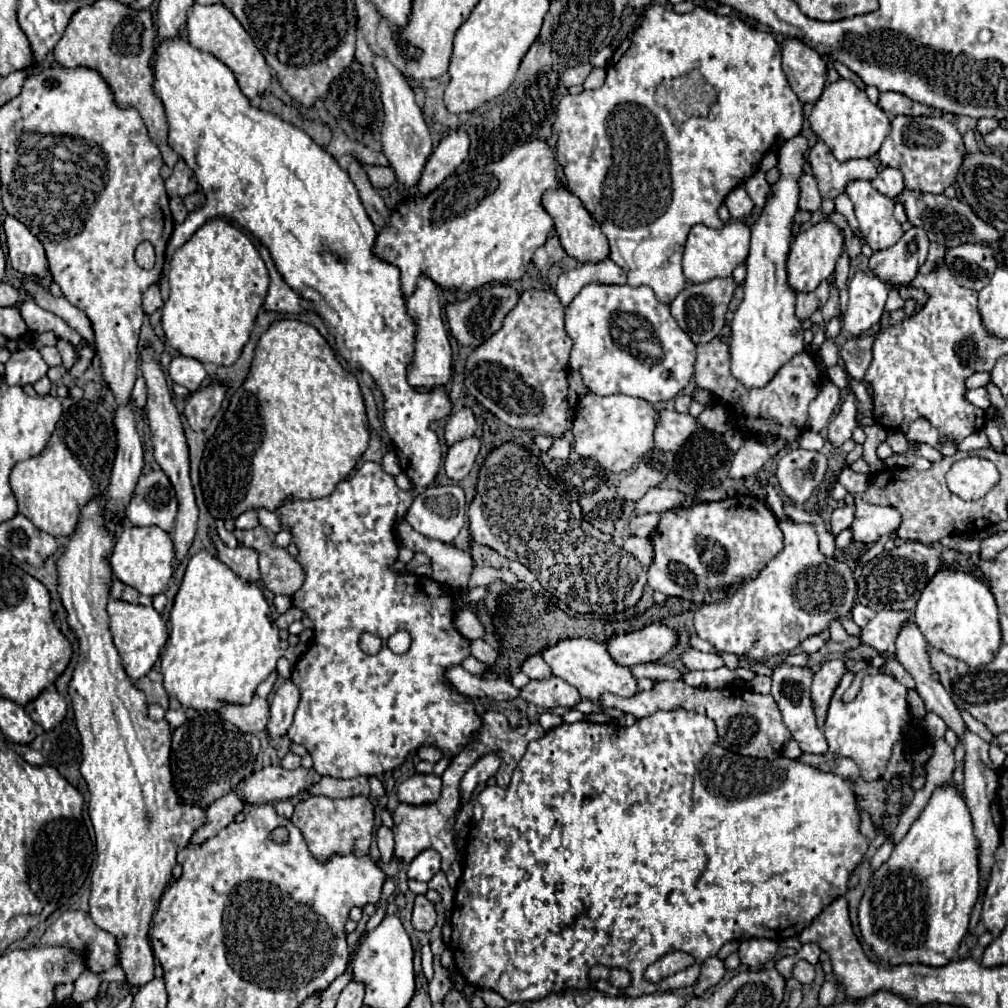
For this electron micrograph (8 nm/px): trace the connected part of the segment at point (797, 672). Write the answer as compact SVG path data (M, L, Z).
M780 665L772 673L772 697L782 713L782 721L792 733L792 739L800 745L804 753L814 753L814 755L824 755L828 753L828 743L824 733L816 727L814 721L814 711L812 711L812 701L810 701L810 683L812 683L812 673L810 669L804 667L790 667L790 665Z

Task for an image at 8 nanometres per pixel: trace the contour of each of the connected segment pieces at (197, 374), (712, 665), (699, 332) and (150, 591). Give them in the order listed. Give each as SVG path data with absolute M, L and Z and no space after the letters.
M184 355L174 357L168 371L170 371L172 381L178 385L184 385L188 391L196 391L202 385L202 381L206 379L204 365L196 359L184 357Z
M686 649L680 655L680 661L684 663L686 669L696 669L696 671L708 671L708 669L718 669L724 665L722 657L716 653L702 653L696 649Z
M726 277L726 279L712 279L712 281L704 281L704 283L688 283L684 291L680 291L680 295L670 303L670 311L672 317L676 319L676 323L680 325L680 329L698 345L698 343L708 343L712 341L718 331L724 325L724 313L728 311L728 303L732 299L736 283Z
M128 527L124 529L110 555L112 573L126 585L138 589L142 595L158 595L166 591L166 585L172 577L172 561L174 561L174 545L168 533L160 527Z

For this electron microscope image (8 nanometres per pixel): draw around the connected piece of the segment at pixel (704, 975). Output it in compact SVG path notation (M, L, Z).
M708 957L708 959L704 961L704 965L700 967L700 995L702 995L706 989L714 987L714 985L724 977L724 973L726 973L724 963L722 963L718 957Z

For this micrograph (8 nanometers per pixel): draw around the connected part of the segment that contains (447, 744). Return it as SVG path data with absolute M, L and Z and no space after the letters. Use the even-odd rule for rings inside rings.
M364 463L352 477L340 481L334 489L332 495L328 497L322 497L322 499L310 499L310 501L304 501L304 499L286 499L278 509L278 517L280 517L280 525L284 531L290 531L292 533L292 541L296 543L298 547L298 557L296 561L300 561L300 567L304 569L304 585L292 595L292 605L302 609L306 613L306 617L310 617L314 621L314 641L308 645L308 651L296 661L294 665L294 671L292 671L292 683L300 689L300 705L296 707L296 713L294 713L294 721L288 729L288 737L292 743L300 743L308 749L308 753L312 755L314 759L314 769L320 773L320 775L328 775L328 777L336 777L336 779L352 779L352 777L358 777L358 775L380 775L384 771L392 771L394 767L402 765L404 759L420 749L420 747L438 747L442 751L442 755L446 759L452 759L456 753L460 753L460 749L464 749L464 745L468 745L468 737L472 737L472 733L476 733L476 729L480 729L480 715L476 713L474 709L474 703L470 697L458 693L454 689L454 685L444 677L446 669L448 667L454 667L454 665L460 665L468 655L470 655L470 641L458 631L456 627L456 613L464 607L468 609L476 609L476 611L482 611L484 609L484 601L476 601L476 603L468 603L464 601L464 597L460 597L458 593L450 593L450 589L444 589L440 583L436 583L434 579L430 577L422 577L422 575L414 575L414 573L398 573L392 569L392 565L398 561L398 541L396 541L396 525L398 521L402 521L410 509L414 501L414 493L412 491L404 491L396 485L394 477L384 473L384 469L380 467L380 463ZM396 581L404 581L408 587L406 591L398 593L396 591ZM396 631L408 631L412 635L412 645L410 645L410 651L406 651L404 655L396 655L388 649L386 641L392 633ZM362 633L372 633L372 635L378 635L382 639L382 649L376 653L376 655L366 655L362 649L360 649L360 635Z

